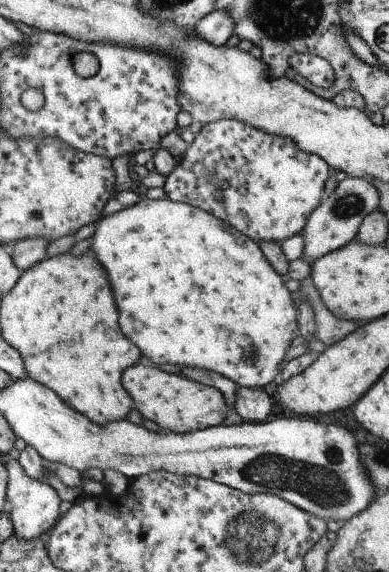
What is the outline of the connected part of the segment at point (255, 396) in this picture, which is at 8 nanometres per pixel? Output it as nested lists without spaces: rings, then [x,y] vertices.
[[[240,386],[232,410],[241,415],[243,421],[261,423],[273,411],[273,399],[268,389],[253,389]]]

